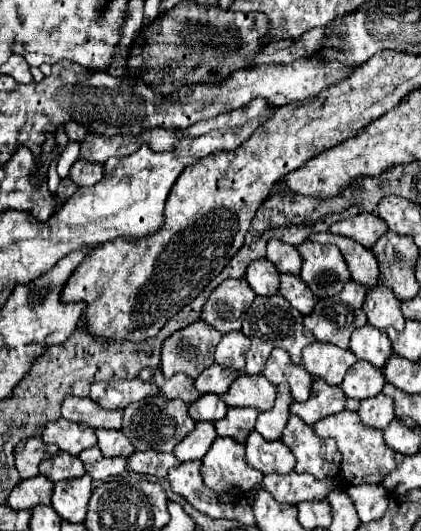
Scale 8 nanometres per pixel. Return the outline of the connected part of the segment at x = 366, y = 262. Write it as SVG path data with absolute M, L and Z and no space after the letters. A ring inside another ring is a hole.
M315 233L309 239L319 241L319 243L335 243L341 249L341 255L347 261L347 267L351 271L353 281L361 283L367 289L377 287L379 267L377 267L377 259L371 253L371 249L365 249L361 243L355 243L353 239L333 235L333 233Z

